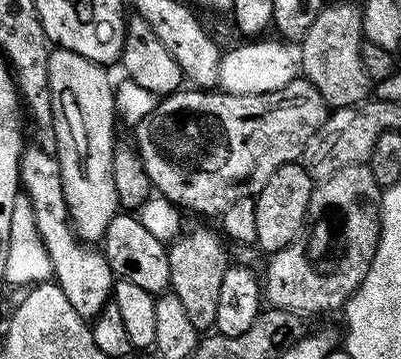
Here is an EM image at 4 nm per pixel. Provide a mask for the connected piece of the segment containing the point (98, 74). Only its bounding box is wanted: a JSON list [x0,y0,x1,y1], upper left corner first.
[48,48,119,244]

